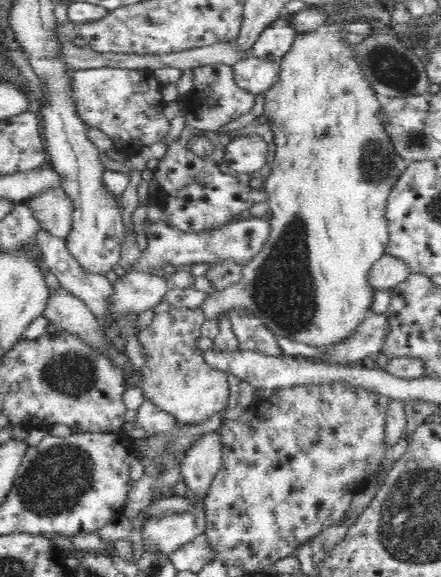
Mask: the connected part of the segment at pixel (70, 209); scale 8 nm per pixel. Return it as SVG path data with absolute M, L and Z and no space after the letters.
M63 187L49 189L31 197L29 203L37 211L40 227L67 241L67 237L72 233L75 218L72 196Z

